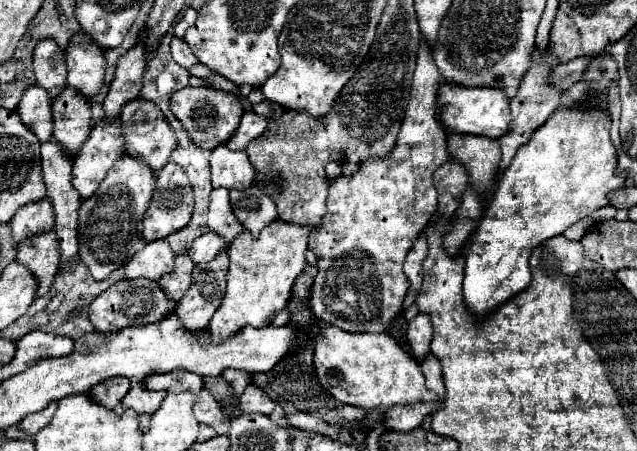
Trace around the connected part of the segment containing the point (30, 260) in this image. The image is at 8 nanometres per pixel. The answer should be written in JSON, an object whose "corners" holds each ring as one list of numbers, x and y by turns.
{"corners":[[44,233,30,237,18,245,16,255,20,265,26,265,28,271,32,271,34,279,38,281,36,297,42,297,50,285,54,283,54,277,58,273,58,239,56,233]]}

